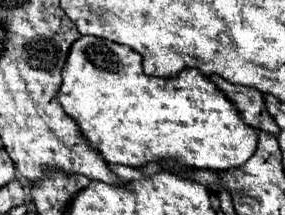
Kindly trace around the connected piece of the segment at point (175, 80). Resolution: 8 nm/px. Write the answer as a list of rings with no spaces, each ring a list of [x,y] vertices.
[[[80,36],[68,52],[62,68],[62,86],[56,100],[78,124],[82,138],[102,154],[108,164],[142,166],[160,158],[172,158],[184,166],[226,170],[242,166],[256,150],[256,130],[246,126],[234,104],[198,70],[184,68],[178,76],[146,76],[138,52],[116,42]]]

